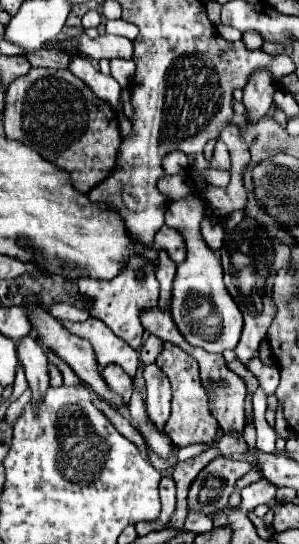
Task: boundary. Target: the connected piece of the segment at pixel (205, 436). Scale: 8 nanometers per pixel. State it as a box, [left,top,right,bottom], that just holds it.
[157,343,219,447]

